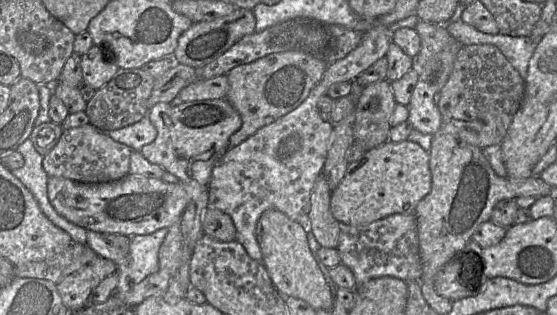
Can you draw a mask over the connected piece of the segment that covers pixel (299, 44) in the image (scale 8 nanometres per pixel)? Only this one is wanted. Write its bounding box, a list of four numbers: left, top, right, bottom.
[195,18,364,80]

